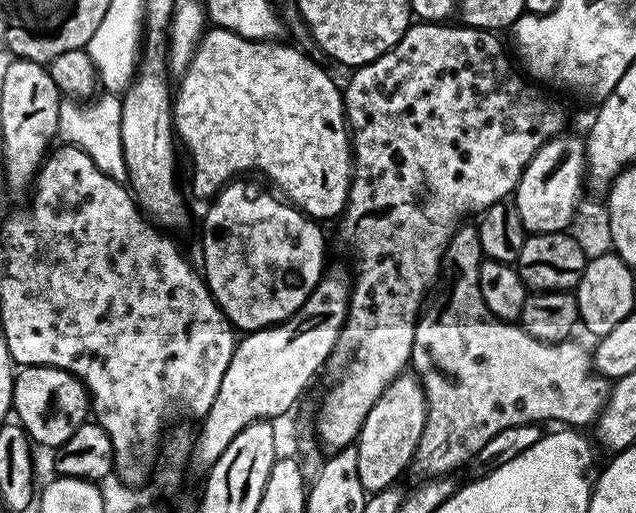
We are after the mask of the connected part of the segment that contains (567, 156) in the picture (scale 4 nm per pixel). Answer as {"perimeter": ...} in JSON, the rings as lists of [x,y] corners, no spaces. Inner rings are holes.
{"perimeter":[[[561,134],[548,140],[524,168],[514,193],[516,209],[522,214],[522,224],[530,234],[562,232],[571,229],[582,201],[585,199],[588,146],[583,135]]]}

